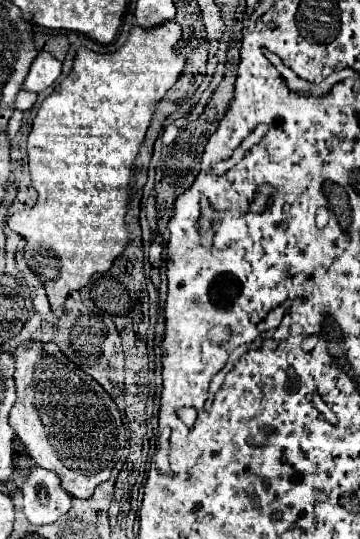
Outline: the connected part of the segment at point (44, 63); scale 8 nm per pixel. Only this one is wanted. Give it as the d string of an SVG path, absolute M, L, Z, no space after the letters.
M39 51L25 79L25 89L33 93L41 93L49 85L53 85L59 75L61 75L61 63L51 53Z

